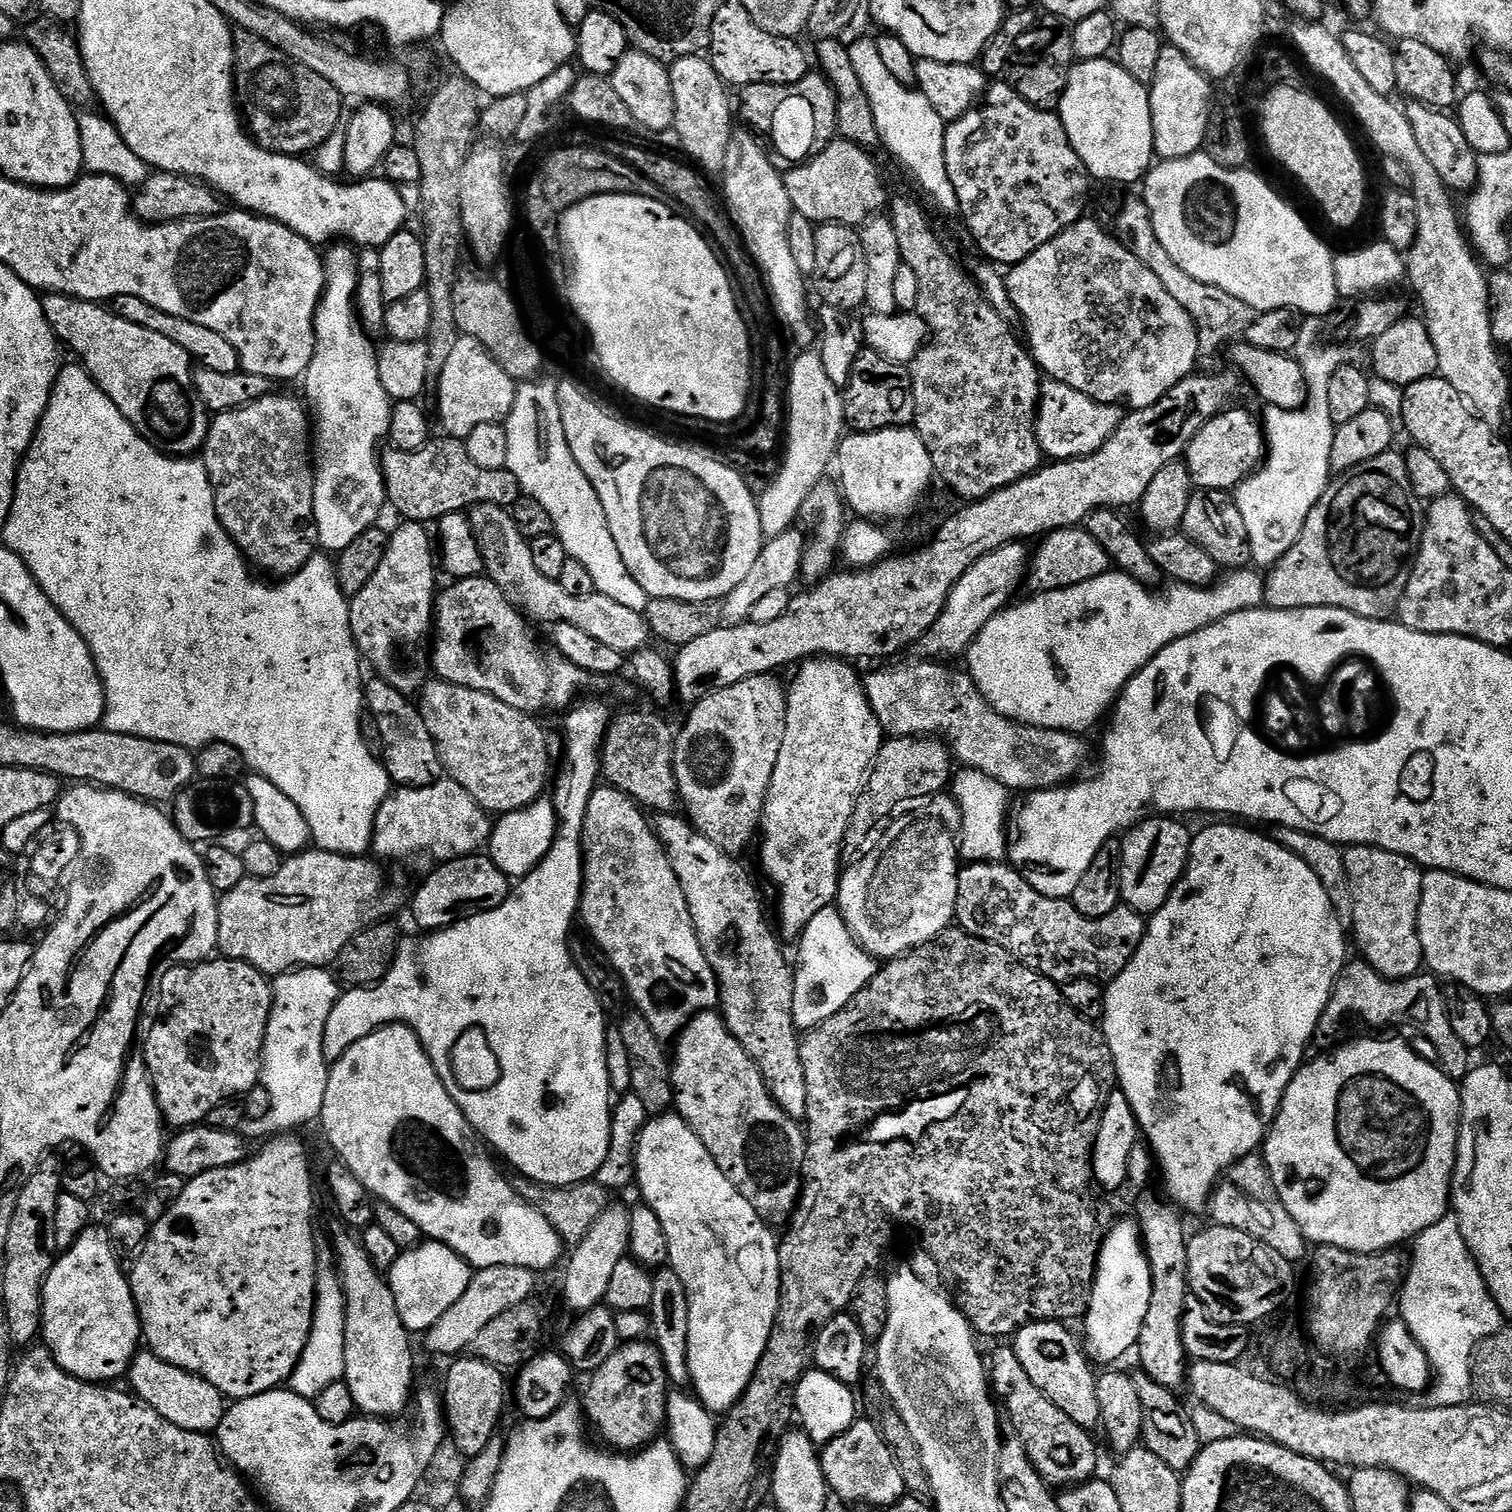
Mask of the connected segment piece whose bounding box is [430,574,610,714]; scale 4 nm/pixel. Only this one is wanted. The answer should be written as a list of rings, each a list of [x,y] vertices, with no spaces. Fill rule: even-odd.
[[[487,575],[457,580],[449,585],[445,592],[443,589],[439,593],[434,605],[434,639],[430,644],[430,668],[439,679],[466,686],[470,690],[485,692],[498,698],[498,702],[506,702],[506,706],[514,706],[514,710],[529,714],[541,714],[540,712],[547,708],[571,709],[581,697],[588,694],[583,692],[593,688],[596,691],[593,693],[600,694],[600,691],[610,684],[609,677],[595,676],[592,672],[574,666],[574,662],[570,662],[561,652],[547,652],[536,641],[535,634],[528,629],[529,621],[522,615],[521,609],[517,608]]]

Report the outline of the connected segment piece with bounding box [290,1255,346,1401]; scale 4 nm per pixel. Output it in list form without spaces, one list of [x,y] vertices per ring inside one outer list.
[[[321,1255],[318,1260],[316,1309],[310,1338],[306,1342],[306,1350],[302,1350],[298,1366],[292,1371],[290,1381],[291,1391],[310,1401],[315,1401],[316,1396],[326,1390],[326,1386],[334,1386],[334,1382],[343,1380],[346,1370],[346,1298],[333,1257],[328,1256]]]

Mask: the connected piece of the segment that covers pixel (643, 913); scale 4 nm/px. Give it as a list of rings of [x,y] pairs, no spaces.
[[[598,786],[593,790],[590,806],[586,806],[586,822],[582,830],[582,838],[584,839],[584,887],[580,893],[578,920],[579,923],[584,923],[584,928],[592,935],[593,942],[604,951],[604,956],[612,963],[613,970],[624,979],[624,984],[628,987],[633,1002],[636,1003],[633,1004],[635,1011],[640,1012],[642,1018],[646,1018],[646,1022],[650,1022],[650,1030],[654,1030],[654,1034],[658,1034],[660,1040],[672,1042],[699,1012],[711,1012],[719,1005],[720,986],[716,982],[716,975],[710,966],[710,962],[706,962],[706,954],[702,954],[702,946],[698,942],[698,934],[694,930],[690,910],[686,906],[686,894],[682,894],[682,886],[678,886],[678,878],[674,874],[674,868],[670,866],[668,855],[665,854],[664,848],[660,845],[660,839],[656,837],[653,825],[647,818],[649,819],[640,805],[635,800],[631,800],[624,792],[619,792],[617,788]]]

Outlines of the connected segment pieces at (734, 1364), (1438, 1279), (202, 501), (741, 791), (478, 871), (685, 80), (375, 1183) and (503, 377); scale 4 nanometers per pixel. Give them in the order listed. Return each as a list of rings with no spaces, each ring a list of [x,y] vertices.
[[[660,1114],[655,1118],[649,1119],[648,1125],[640,1132],[640,1141],[636,1144],[636,1179],[635,1187],[640,1187],[643,1203],[658,1214],[662,1222],[662,1230],[666,1234],[668,1243],[668,1264],[682,1278],[682,1286],[686,1286],[686,1298],[690,1302],[690,1342],[688,1343],[688,1365],[692,1375],[691,1387],[696,1387],[694,1396],[700,1401],[712,1414],[723,1414],[732,1408],[742,1398],[746,1386],[754,1378],[758,1370],[758,1362],[766,1350],[766,1342],[770,1338],[770,1330],[774,1326],[774,1318],[778,1314],[778,1302],[780,1301],[780,1249],[778,1247],[778,1236],[775,1236],[773,1229],[769,1227],[760,1215],[734,1190],[734,1182],[718,1170],[714,1158],[710,1158],[710,1150],[702,1146],[698,1134],[681,1116],[675,1114]]]
[[[1455,1214],[1443,1216],[1438,1222],[1434,1222],[1434,1226],[1430,1226],[1423,1234],[1416,1237],[1411,1248],[1408,1274],[1404,1277],[1404,1287],[1401,1288],[1398,1297],[1398,1316],[1412,1331],[1432,1364],[1435,1383],[1427,1393],[1427,1403],[1433,1408],[1471,1404],[1474,1400],[1472,1354],[1483,1340],[1505,1327],[1505,1318],[1500,1313],[1500,1307],[1496,1305],[1494,1298],[1488,1293],[1480,1267],[1472,1257],[1471,1250],[1466,1246],[1466,1238],[1462,1238]]]
[[[65,363],[52,387],[52,397],[40,419],[40,429],[36,431],[20,473],[16,475],[16,493],[12,499],[12,509],[6,526],[2,530],[3,547],[8,548],[18,558],[26,562],[30,574],[42,586],[46,598],[84,637],[96,669],[104,683],[103,727],[109,732],[156,739],[158,742],[173,743],[175,746],[199,750],[208,744],[226,742],[242,754],[245,765],[255,775],[264,776],[306,818],[312,831],[311,843],[321,852],[333,852],[343,856],[364,856],[372,847],[372,835],[376,825],[376,815],[382,802],[393,791],[394,785],[383,763],[366,750],[360,729],[360,717],[366,708],[364,698],[365,681],[360,680],[362,657],[352,636],[349,597],[342,594],[336,577],[336,565],[327,555],[317,554],[292,576],[279,582],[263,584],[255,580],[253,569],[244,555],[220,525],[214,502],[212,478],[204,468],[200,458],[173,458],[155,448],[149,440],[144,440],[138,430],[114,406],[94,381],[92,375],[79,363]]]
[[[775,675],[751,676],[742,682],[738,682],[729,688],[723,688],[717,692],[712,692],[706,698],[702,698],[698,703],[691,705],[688,721],[685,722],[674,736],[672,745],[672,757],[674,758],[674,778],[680,791],[680,804],[686,813],[689,824],[693,824],[701,834],[710,842],[717,844],[723,852],[729,854],[740,854],[740,851],[752,840],[752,835],[757,835],[764,818],[764,803],[770,790],[770,782],[774,778],[774,766],[778,766],[778,750],[782,748],[782,734],[786,730],[786,710],[788,709],[788,693],[785,685],[780,685],[776,681]]]
[[[486,854],[459,856],[435,865],[436,868],[420,884],[412,896],[412,916],[425,933],[431,934],[442,928],[450,928],[478,912],[489,912],[506,902],[510,891],[510,878],[494,866]]]
[[[704,54],[671,61],[668,73],[670,90],[674,90],[674,133],[680,139],[681,146],[688,151],[689,161],[695,162],[705,173],[716,172],[728,156],[728,144],[730,148],[734,140],[734,104],[728,101],[729,85],[725,84],[718,70],[714,70],[711,59]]]
[[[385,1024],[383,1028],[377,1028],[366,1038],[354,1042],[354,1046],[350,1046],[346,1050],[346,1054],[342,1054],[342,1058],[329,1067],[328,1076],[329,1081],[326,1085],[326,1094],[318,1124],[324,1127],[324,1136],[328,1139],[329,1146],[340,1155],[337,1156],[339,1163],[350,1166],[350,1170],[354,1170],[354,1174],[358,1174],[362,1186],[366,1186],[366,1190],[371,1192],[377,1201],[390,1205],[401,1214],[406,1214],[406,1218],[411,1218],[418,1225],[418,1230],[422,1230],[429,1241],[450,1246],[450,1250],[458,1253],[467,1264],[472,1265],[476,1270],[490,1266],[522,1266],[537,1274],[543,1274],[547,1268],[552,1268],[559,1262],[560,1255],[562,1255],[562,1260],[566,1252],[564,1241],[554,1230],[554,1226],[550,1226],[550,1222],[546,1222],[546,1218],[542,1218],[542,1214],[538,1214],[538,1210],[534,1210],[534,1206],[525,1202],[516,1192],[510,1180],[507,1180],[496,1169],[495,1162],[488,1157],[489,1149],[473,1135],[472,1125],[468,1123],[468,1119],[462,1114],[462,1110],[456,1105],[454,1098],[450,1098],[444,1085],[445,1077],[442,1075],[441,1069],[430,1062],[422,1042],[407,1024]]]
[[[461,335],[454,346],[446,366],[442,366],[438,383],[440,389],[436,392],[436,408],[440,411],[443,431],[463,441],[477,426],[486,426],[486,422],[498,424],[507,421],[518,387],[517,381],[512,380],[502,366],[498,366],[482,342],[465,335]]]

